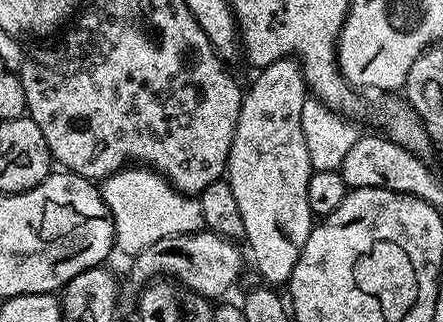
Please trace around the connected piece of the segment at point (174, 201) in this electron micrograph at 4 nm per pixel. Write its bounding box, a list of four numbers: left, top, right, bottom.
[100,167,205,255]

